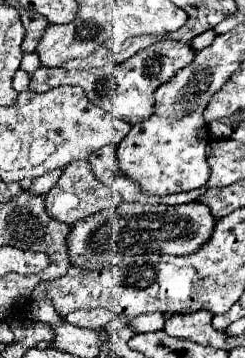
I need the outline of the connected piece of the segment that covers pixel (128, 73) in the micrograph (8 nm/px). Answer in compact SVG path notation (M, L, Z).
M160 41L150 45L148 49L138 51L134 57L120 65L104 65L98 69L82 69L82 71L64 71L60 67L50 69L50 67L40 67L32 73L30 81L30 91L34 93L46 93L54 87L62 85L78 85L84 89L86 97L90 103L98 105L100 109L112 113L114 117L136 125L146 121L152 111L154 111L154 91L170 81L180 69L190 65L194 61L194 49L188 43L182 41Z

